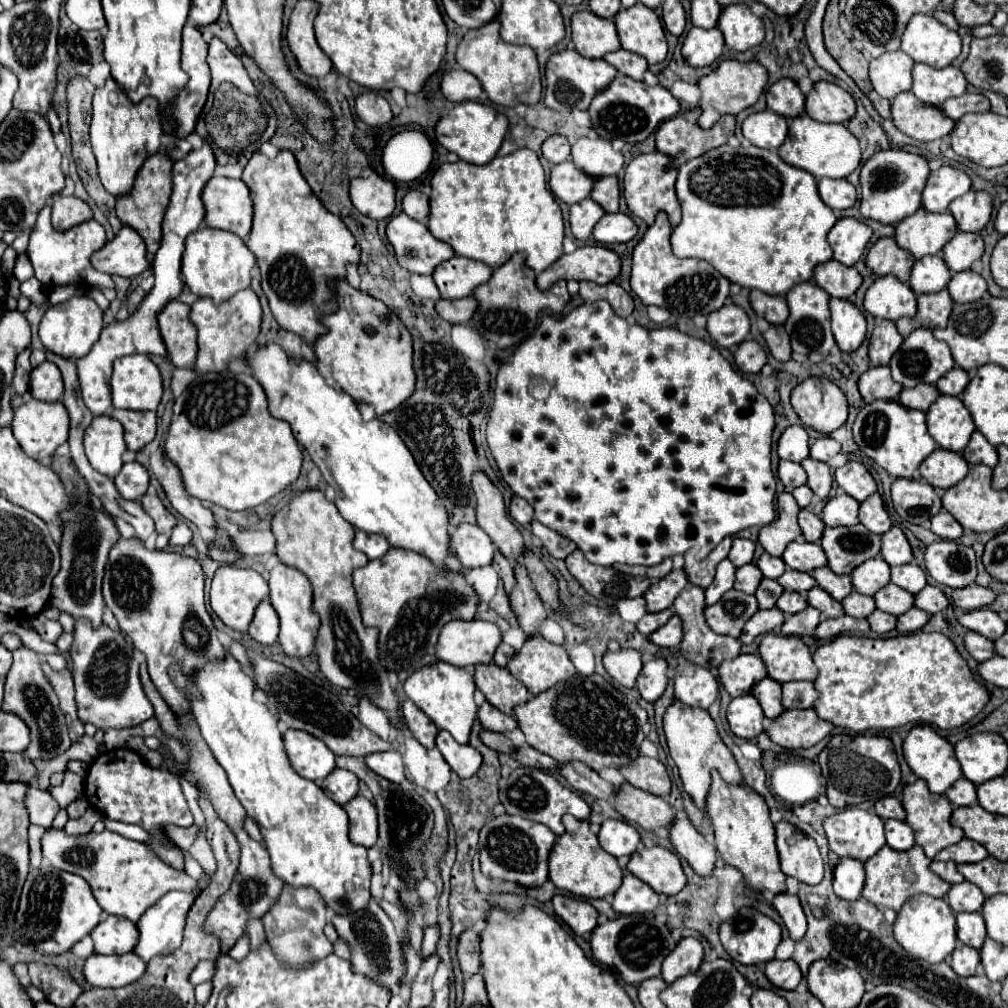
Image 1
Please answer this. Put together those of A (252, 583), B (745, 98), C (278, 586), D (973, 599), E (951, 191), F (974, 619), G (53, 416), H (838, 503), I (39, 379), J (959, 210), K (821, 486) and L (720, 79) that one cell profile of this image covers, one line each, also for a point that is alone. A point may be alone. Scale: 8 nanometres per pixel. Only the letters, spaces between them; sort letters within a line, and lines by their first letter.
A
B L
C
D
E
F
G
H
I
J
K

